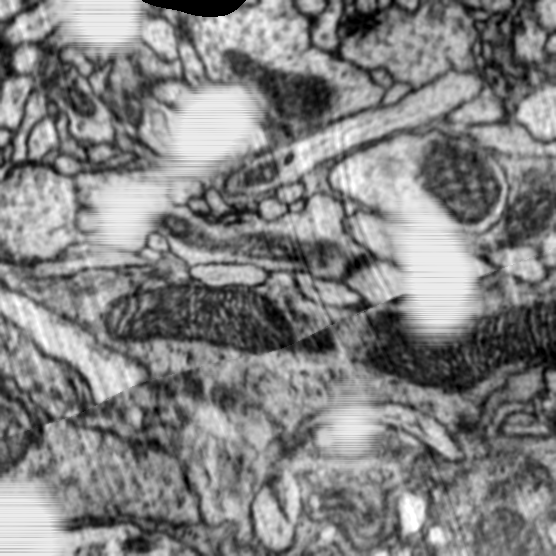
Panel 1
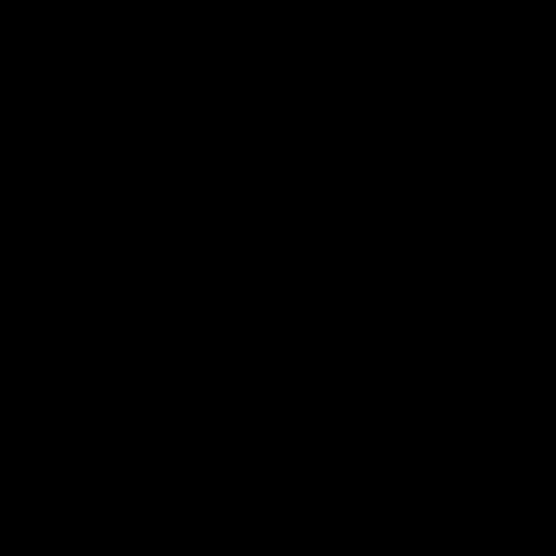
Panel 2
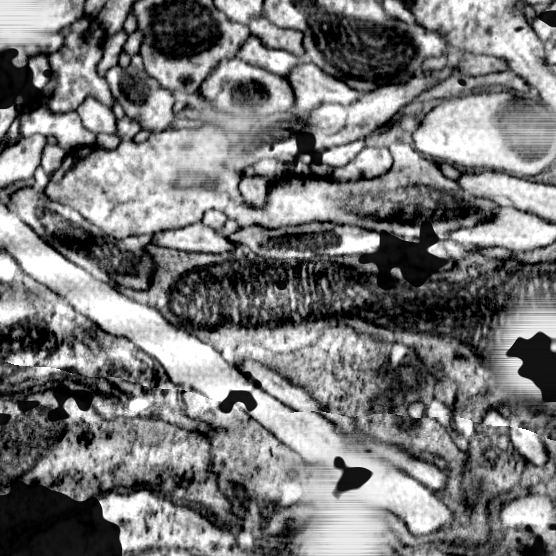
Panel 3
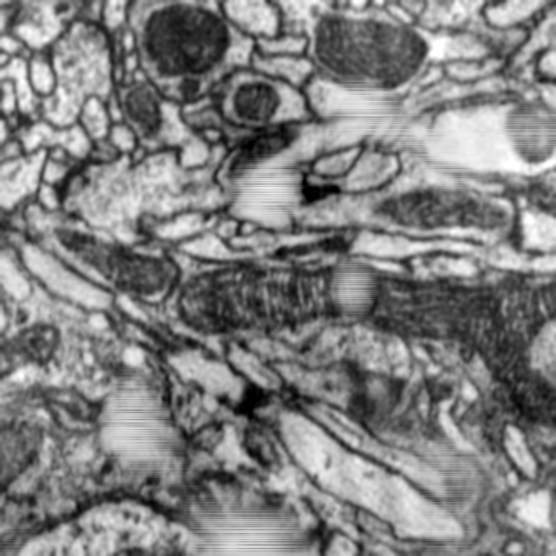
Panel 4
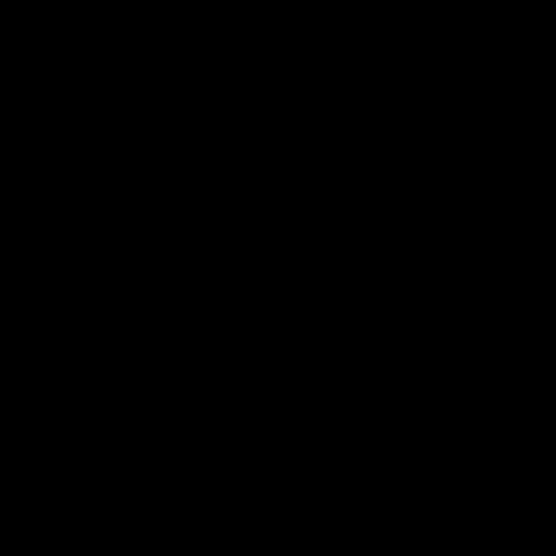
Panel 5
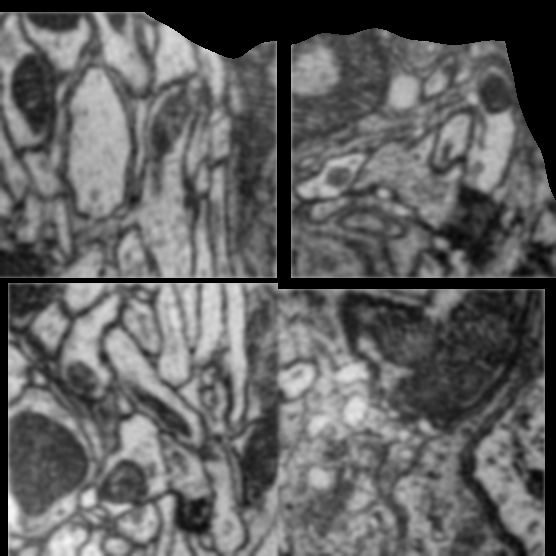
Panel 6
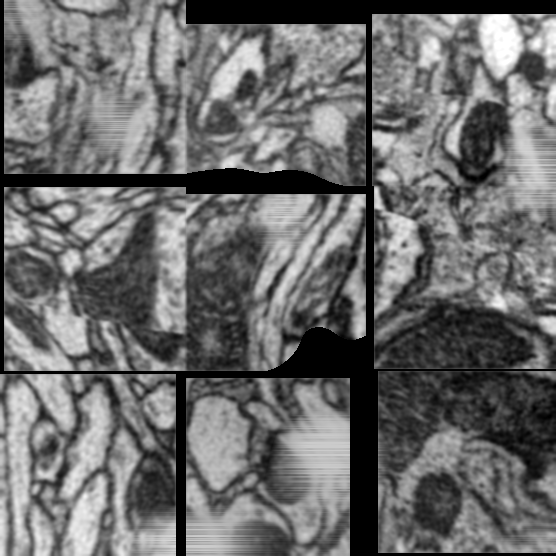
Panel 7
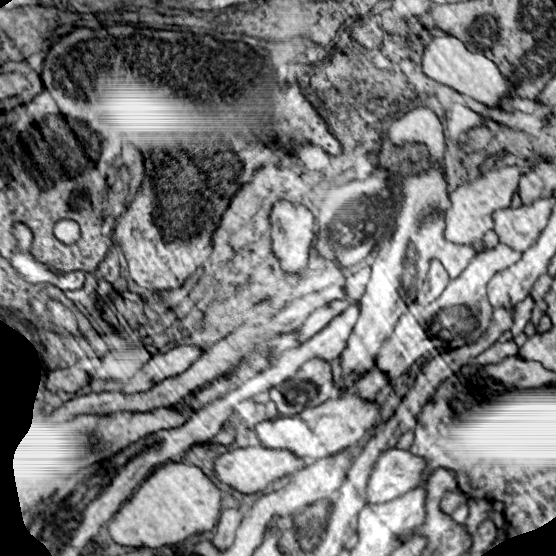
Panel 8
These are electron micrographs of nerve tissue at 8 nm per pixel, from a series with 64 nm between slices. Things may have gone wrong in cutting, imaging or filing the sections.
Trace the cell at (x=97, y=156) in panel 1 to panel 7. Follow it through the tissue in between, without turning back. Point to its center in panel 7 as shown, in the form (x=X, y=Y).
(x=9, y=229)

